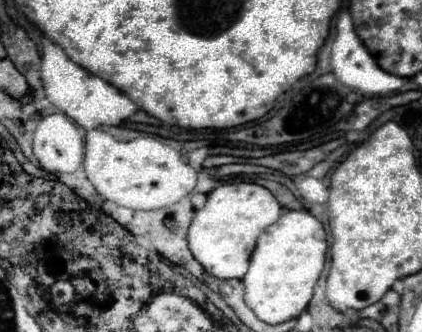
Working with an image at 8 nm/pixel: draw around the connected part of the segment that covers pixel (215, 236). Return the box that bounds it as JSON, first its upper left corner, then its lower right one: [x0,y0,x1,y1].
[189,182,283,279]

